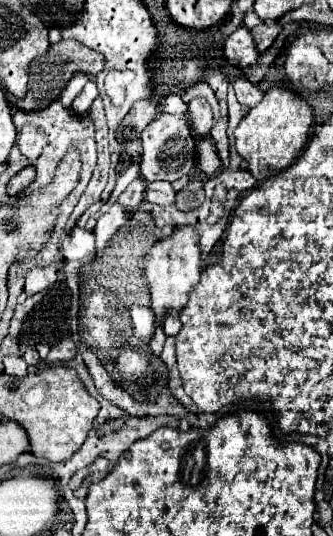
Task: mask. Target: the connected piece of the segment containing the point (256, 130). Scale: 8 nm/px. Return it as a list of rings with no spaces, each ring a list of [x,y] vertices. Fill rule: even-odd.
[[[271,88],[265,92],[263,100],[247,112],[247,116],[239,122],[235,130],[235,146],[239,156],[249,164],[249,172],[255,180],[265,180],[279,170],[285,170],[303,154],[307,138],[309,138],[309,126],[313,122],[313,110],[311,106],[301,100],[293,90],[289,88]]]

